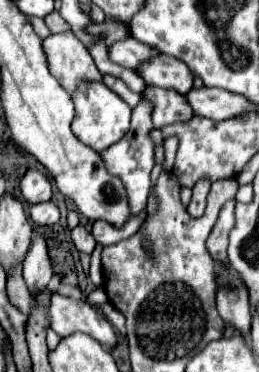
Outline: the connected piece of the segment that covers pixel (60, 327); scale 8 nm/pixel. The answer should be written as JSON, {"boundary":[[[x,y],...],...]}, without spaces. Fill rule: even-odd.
{"boundary":[[[54,293],[50,303],[50,319],[52,329],[60,337],[68,337],[72,333],[86,333],[106,349],[118,345],[114,325],[96,307],[88,305],[82,299],[70,299],[60,293]]]}

